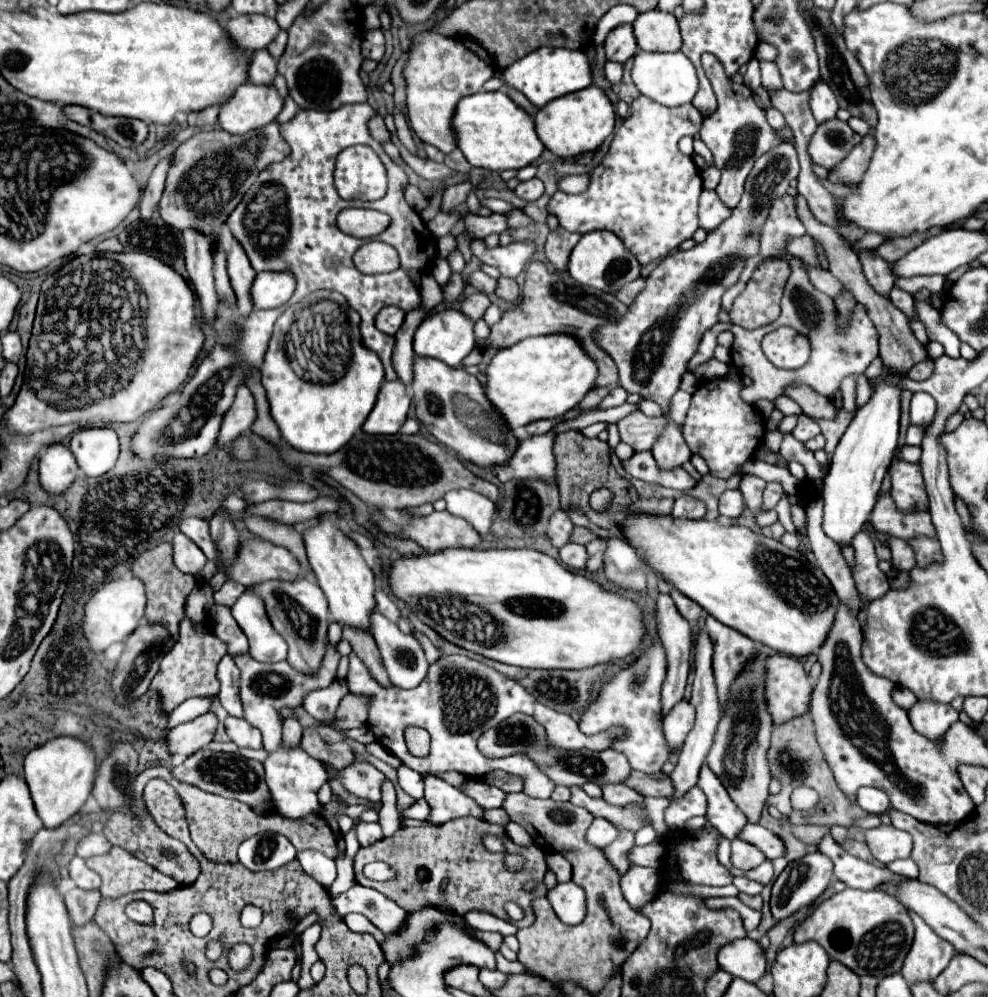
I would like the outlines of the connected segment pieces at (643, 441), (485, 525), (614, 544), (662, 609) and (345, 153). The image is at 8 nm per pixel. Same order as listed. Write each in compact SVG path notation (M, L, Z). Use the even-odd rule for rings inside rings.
M634 412L618 422L620 440L634 448L634 452L652 450L656 438L660 438L660 432L668 426L668 418L650 418L642 412Z
M450 490L444 496L446 504L448 504L448 512L456 514L460 518L464 518L466 522L470 522L474 526L476 532L480 532L480 536L486 536L492 522L494 522L494 504L474 492L474 490Z
M614 536L608 538L604 572L606 578L610 578L622 588L632 588L640 592L646 590L646 572L642 556L636 552L636 548L630 548L628 542L618 540Z
M658 592L658 630L660 630L660 640L662 646L666 650L666 660L668 660L668 672L666 672L666 680L662 684L662 716L668 714L668 710L674 708L674 704L678 704L684 698L684 688L686 688L686 680L688 680L688 672L690 672L690 650L692 650L692 628L688 624L688 620L684 620L680 616L680 612L676 610L676 604L672 602L670 594L662 594Z
M352 146L340 152L334 172L338 194L344 200L378 200L386 192L386 172L368 146Z

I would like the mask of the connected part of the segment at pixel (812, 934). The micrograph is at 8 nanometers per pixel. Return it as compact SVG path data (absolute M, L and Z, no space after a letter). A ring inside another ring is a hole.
M846 888L818 904L816 910L798 924L794 942L804 944L808 940L818 942L832 960L852 968L852 972L860 976L872 974L876 978L884 978L888 974L900 972L908 948L914 940L914 926L908 910L888 892Z

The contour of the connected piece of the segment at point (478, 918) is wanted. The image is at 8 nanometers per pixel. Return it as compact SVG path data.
M468 912L464 918L466 918L466 922L472 924L472 928L476 928L476 930L494 930L494 932L500 932L502 936L508 936L508 934L516 934L516 932L518 932L518 928L514 928L510 922L500 920L500 918L494 918L492 914Z

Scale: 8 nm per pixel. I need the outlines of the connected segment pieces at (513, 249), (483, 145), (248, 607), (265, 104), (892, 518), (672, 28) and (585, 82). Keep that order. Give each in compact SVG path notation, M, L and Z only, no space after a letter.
M472 240L472 254L482 260L482 264L494 266L506 278L516 278L524 272L526 264L536 252L534 242L510 242L508 246L486 248L482 240Z
M496 90L496 92L478 92L464 96L454 112L452 128L456 136L456 146L462 150L464 158L474 168L484 168L490 172L502 172L510 168L524 168L532 164L544 150L544 144L540 142L534 120L518 108L508 94Z
M244 592L232 606L232 616L246 634L250 642L250 656L254 660L278 662L286 658L288 646L284 638L272 628L264 604L256 594Z
M244 84L224 104L218 116L218 124L224 132L244 136L256 128L270 124L282 110L282 98L274 86Z
M890 494L882 496L876 502L876 506L872 510L870 524L878 532L888 532L888 534L894 534L894 536L904 538L904 540L912 540L916 536L936 538L936 530L934 530L934 524L930 520L930 514L928 512L900 514L894 508L894 502L892 502Z
M662 10L642 12L634 22L634 36L640 50L646 52L676 52L682 48L680 28L674 14Z
M538 48L536 52L530 52L528 56L510 64L502 72L502 80L506 86L522 92L536 108L544 108L548 102L552 102L564 94L588 88L592 84L592 72L590 72L586 54L582 50Z

